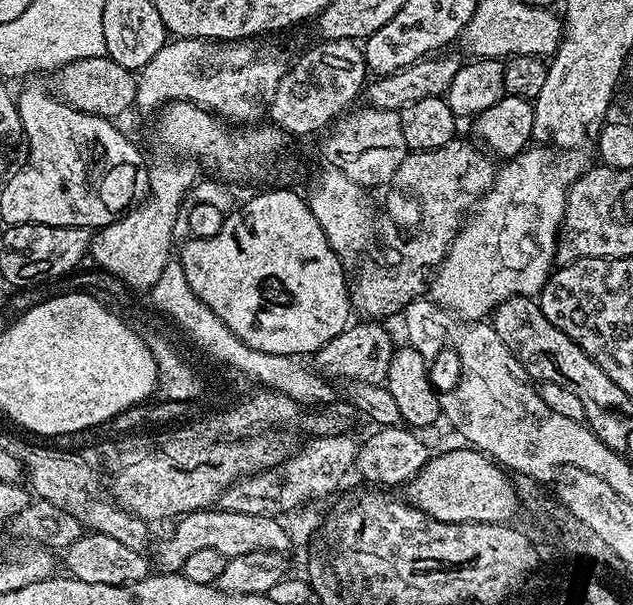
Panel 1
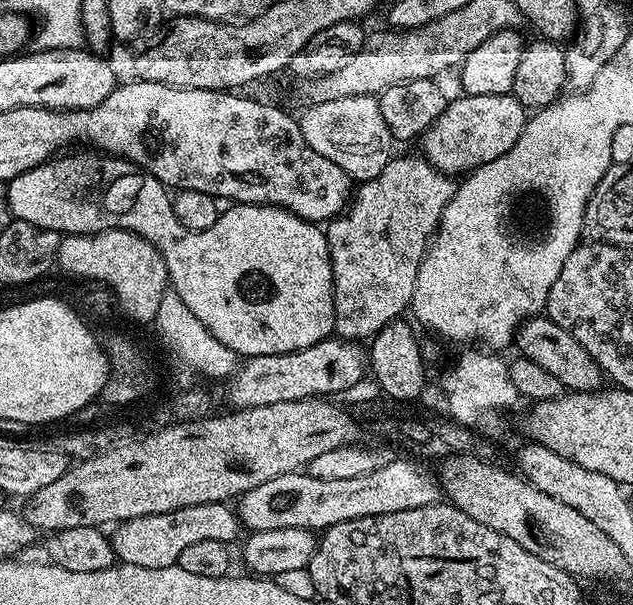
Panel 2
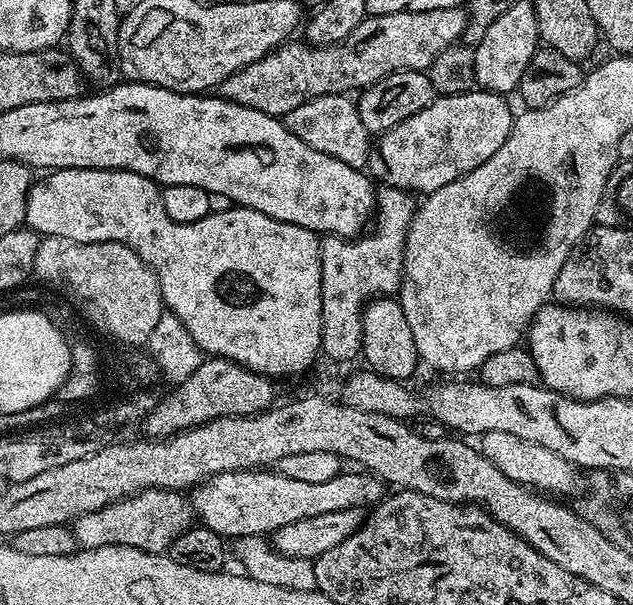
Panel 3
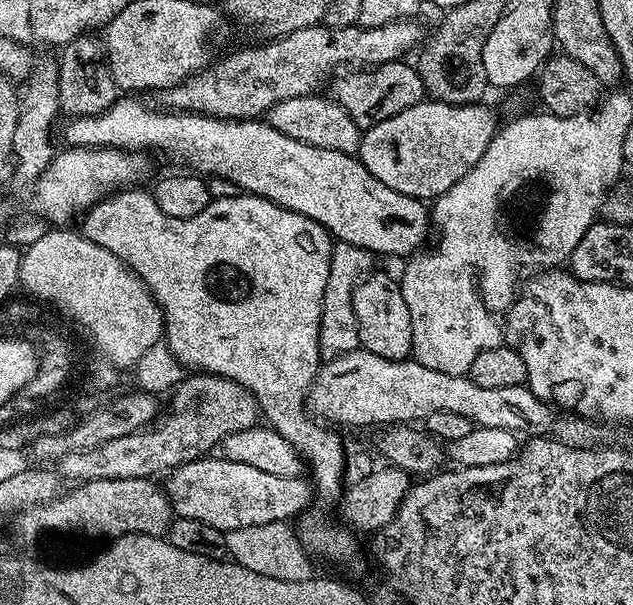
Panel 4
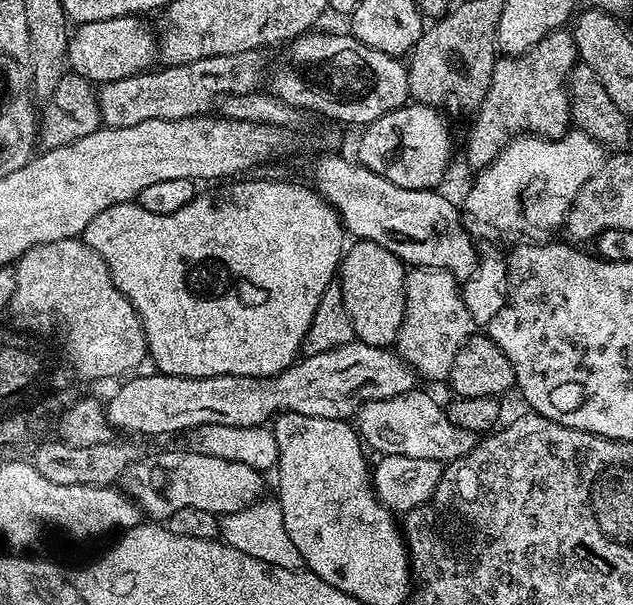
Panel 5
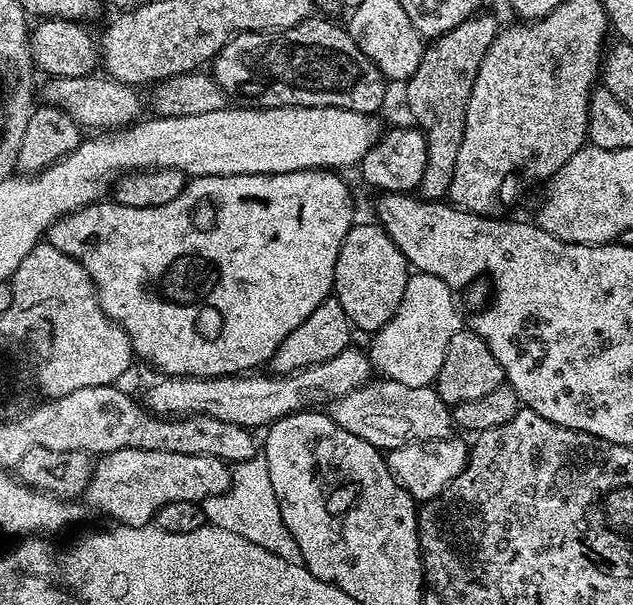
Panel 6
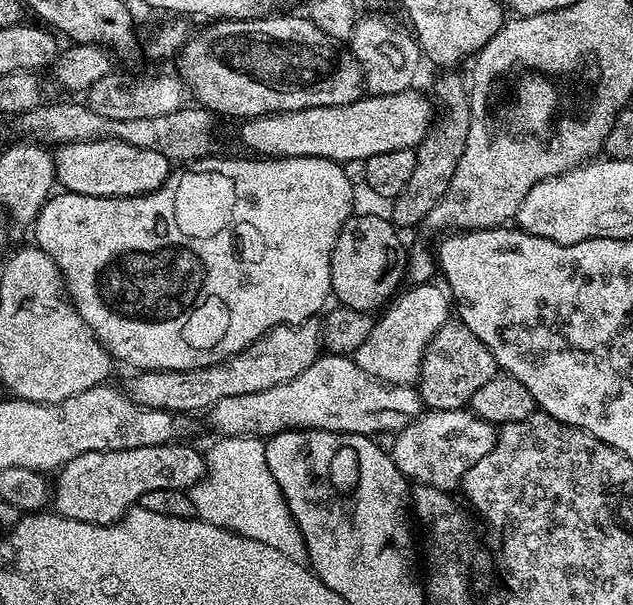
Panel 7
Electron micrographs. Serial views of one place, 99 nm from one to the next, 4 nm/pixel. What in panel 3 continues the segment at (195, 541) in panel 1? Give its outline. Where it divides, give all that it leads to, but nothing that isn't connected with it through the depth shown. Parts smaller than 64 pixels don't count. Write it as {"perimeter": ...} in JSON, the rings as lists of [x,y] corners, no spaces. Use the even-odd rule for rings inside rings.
{"perimeter":[[[148,488],[124,500],[107,504],[102,510],[82,514],[74,521],[74,531],[81,545],[90,548],[102,546],[134,546],[147,552],[167,553],[172,543],[194,524],[191,499],[184,500],[179,491],[170,488]]]}

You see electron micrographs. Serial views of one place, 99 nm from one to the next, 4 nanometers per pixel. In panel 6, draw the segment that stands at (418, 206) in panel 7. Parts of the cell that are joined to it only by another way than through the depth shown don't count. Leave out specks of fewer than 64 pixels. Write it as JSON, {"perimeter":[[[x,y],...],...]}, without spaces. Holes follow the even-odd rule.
{"perimeter":[[[477,14],[462,22],[454,30],[435,37],[425,47],[422,62],[418,62],[418,70],[403,85],[404,100],[408,103],[408,112],[413,116],[426,138],[426,170],[422,170],[422,182],[418,192],[423,199],[443,201],[450,190],[450,182],[454,182],[454,166],[458,162],[458,149],[462,147],[462,134],[466,130],[466,106],[470,98],[470,90],[474,86],[474,78],[478,74],[478,66],[482,58],[486,58],[486,50],[494,42],[498,31],[498,23],[492,16]]]}

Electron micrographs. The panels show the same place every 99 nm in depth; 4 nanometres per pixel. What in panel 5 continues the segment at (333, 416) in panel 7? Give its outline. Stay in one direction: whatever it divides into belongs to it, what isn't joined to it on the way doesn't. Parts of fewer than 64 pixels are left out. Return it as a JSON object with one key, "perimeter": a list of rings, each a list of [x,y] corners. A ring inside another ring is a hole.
{"perimeter":[[[420,391],[398,394],[393,400],[375,400],[363,404],[358,413],[358,435],[361,441],[380,456],[430,458],[451,462],[470,454],[478,443],[477,433],[462,430],[462,426],[454,426],[445,405],[439,404],[430,393]]]}

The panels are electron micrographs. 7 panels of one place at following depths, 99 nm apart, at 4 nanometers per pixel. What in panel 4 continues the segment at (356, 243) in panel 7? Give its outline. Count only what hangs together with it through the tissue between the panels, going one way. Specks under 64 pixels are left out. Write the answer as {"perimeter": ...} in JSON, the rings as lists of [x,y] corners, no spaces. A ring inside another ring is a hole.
{"perimeter":[[[373,270],[352,291],[354,318],[358,322],[360,347],[378,358],[407,360],[412,356],[412,331],[410,310],[406,310],[406,298],[400,293],[400,282],[395,275]]]}

